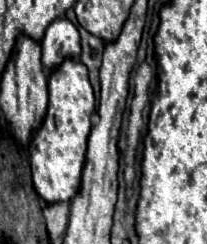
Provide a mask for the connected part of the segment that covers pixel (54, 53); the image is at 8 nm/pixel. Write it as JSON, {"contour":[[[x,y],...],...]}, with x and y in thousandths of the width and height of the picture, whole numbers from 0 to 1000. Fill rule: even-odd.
{"contour":[[[324,74],[256,82],[198,164],[208,197],[208,262],[227,287],[295,262],[314,238],[372,238],[391,221],[382,123]]]}

